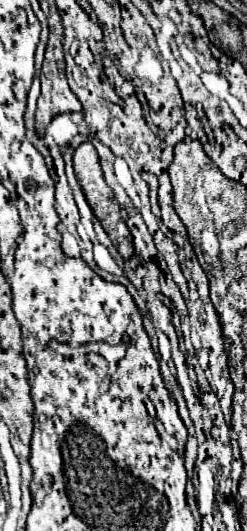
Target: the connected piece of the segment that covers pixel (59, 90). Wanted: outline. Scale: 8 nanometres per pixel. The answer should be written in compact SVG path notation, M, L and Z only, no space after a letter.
M57 21L49 23L49 41L39 77L41 77L41 95L37 103L35 121L41 131L55 115L81 111L81 103L75 97L75 93L69 89L65 79L63 25Z

